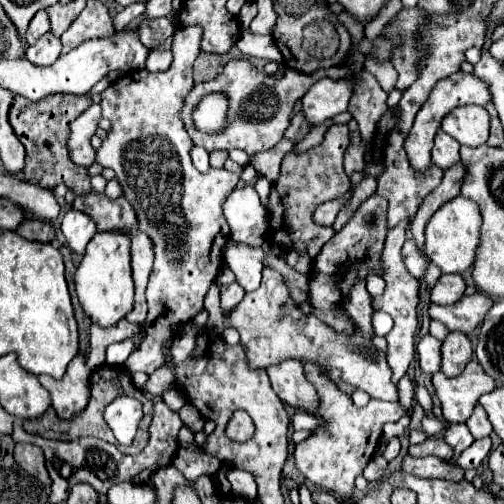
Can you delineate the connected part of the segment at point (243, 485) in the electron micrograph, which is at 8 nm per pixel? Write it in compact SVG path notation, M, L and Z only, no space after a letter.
M229 467L229 469L223 469L223 473L225 473L227 481L231 483L231 491L235 497L241 497L247 501L253 501L257 497L257 483L249 471Z

